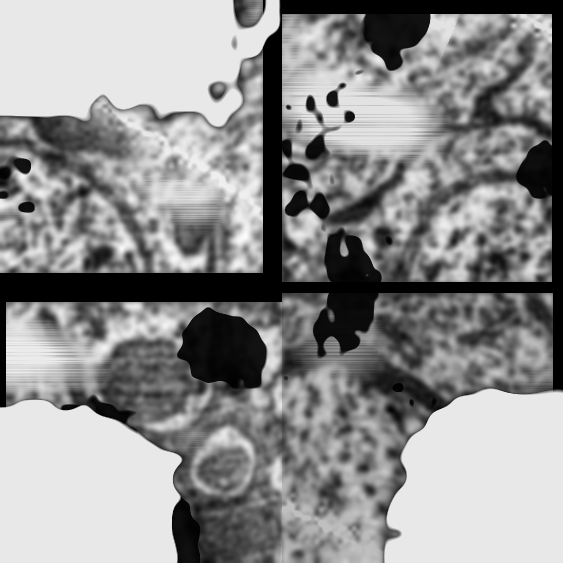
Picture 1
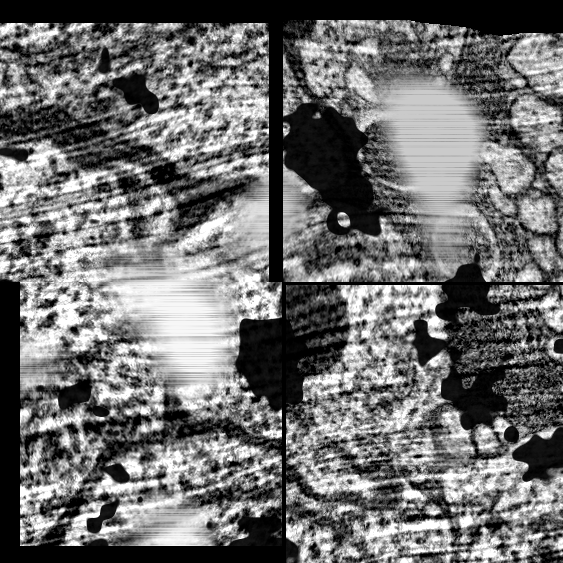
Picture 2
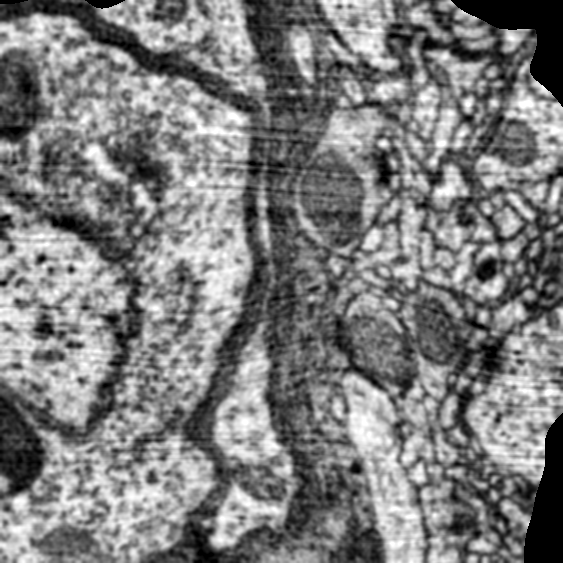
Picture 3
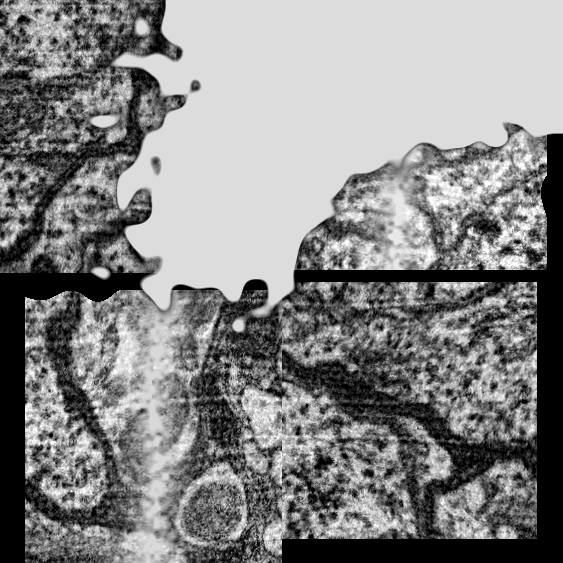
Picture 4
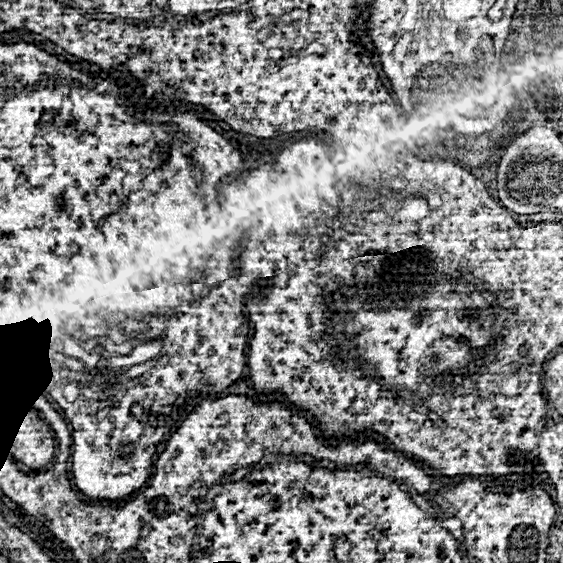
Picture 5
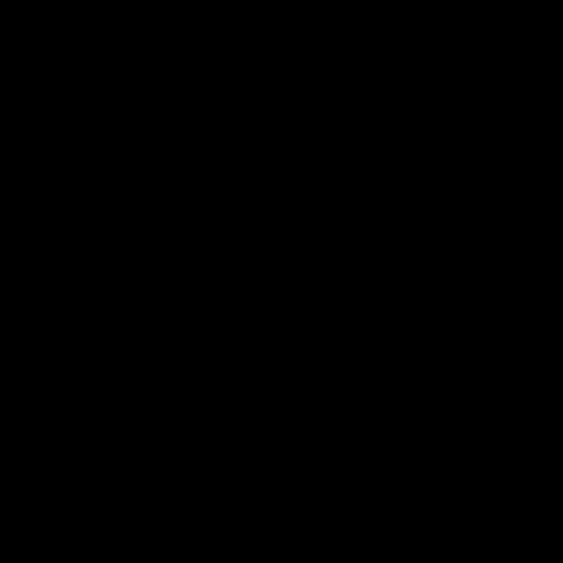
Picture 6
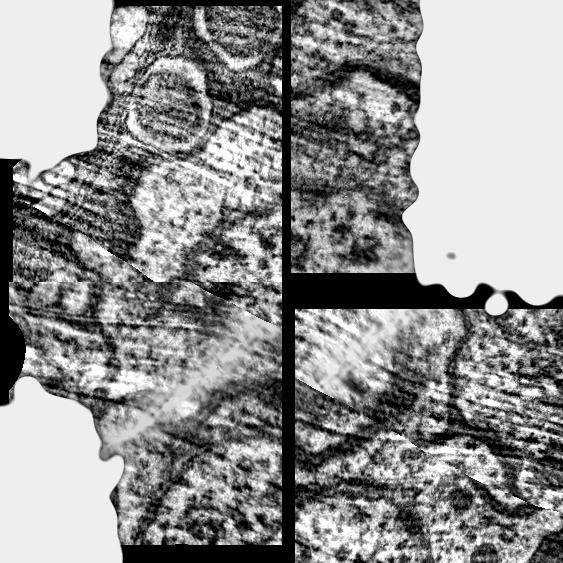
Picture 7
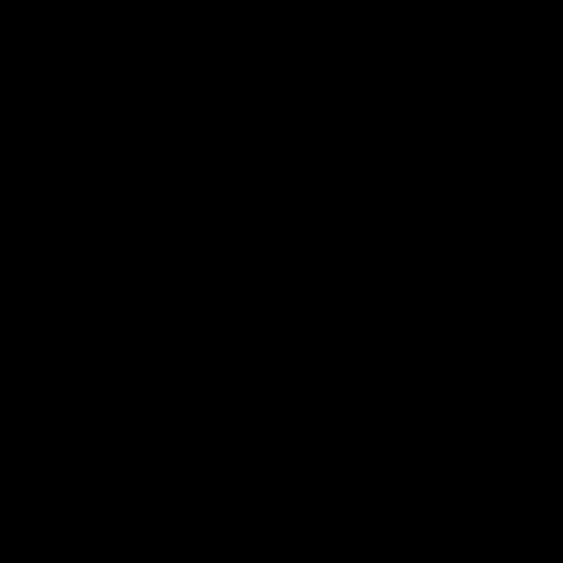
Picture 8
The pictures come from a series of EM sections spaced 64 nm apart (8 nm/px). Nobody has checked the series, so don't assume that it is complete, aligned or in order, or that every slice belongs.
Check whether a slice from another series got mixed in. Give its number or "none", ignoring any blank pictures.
3

